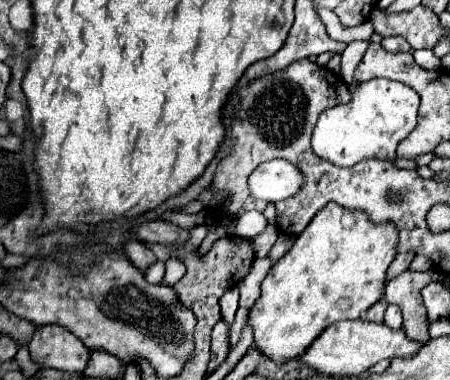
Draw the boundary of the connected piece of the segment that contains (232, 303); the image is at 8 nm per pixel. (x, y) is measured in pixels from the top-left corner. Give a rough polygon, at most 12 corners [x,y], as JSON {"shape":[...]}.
{"shape":[[231,287],[220,298],[222,320],[229,327],[239,307],[239,290]]}

